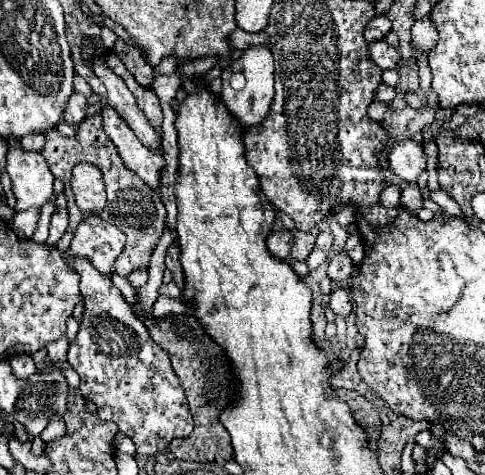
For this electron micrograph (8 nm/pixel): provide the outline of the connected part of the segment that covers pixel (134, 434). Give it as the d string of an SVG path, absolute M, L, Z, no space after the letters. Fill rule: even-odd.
M71 256L67 264L81 276L81 294L85 300L79 332L67 352L67 362L81 378L79 390L85 400L97 406L101 420L115 422L119 432L135 442L137 454L155 456L163 452L173 438L185 438L193 432L185 392L171 368L171 360L153 342L147 326L133 314L109 276L95 272L87 258Z

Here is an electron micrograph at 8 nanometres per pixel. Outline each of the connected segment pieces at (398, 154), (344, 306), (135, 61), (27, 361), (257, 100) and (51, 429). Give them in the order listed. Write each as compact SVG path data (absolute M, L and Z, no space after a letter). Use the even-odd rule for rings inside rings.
M413 140L393 144L389 152L389 170L407 182L417 180L417 176L425 170L423 148Z
M337 286L337 288L331 292L329 308L331 308L337 316L343 316L343 318L347 318L347 316L351 314L351 310L353 310L353 302L351 302L349 292L347 292L343 286Z
M121 40L115 42L115 48L113 52L123 60L123 64L127 66L127 70L135 76L135 80L143 86L143 88L151 88L151 82L153 82L153 68L141 58L141 52L123 44Z
M17 354L9 360L9 364L13 368L13 374L17 374L17 378L21 378L21 380L29 378L35 372L35 362L33 362L31 354Z
M249 46L235 62L231 62L229 68L223 70L221 80L221 98L225 106L231 110L231 114L237 116L237 120L245 128L259 124L267 116L273 100L273 56L267 46Z
M54 416L49 419L49 423L42 432L40 438L43 442L51 442L61 438L65 434L66 425L62 417Z

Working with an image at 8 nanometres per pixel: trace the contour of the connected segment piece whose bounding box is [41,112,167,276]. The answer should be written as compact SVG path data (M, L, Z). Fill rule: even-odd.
M97 112L97 114L87 116L79 124L79 130L77 130L77 134L73 138L61 136L57 130L49 130L47 132L47 142L45 142L43 150L41 150L41 154L47 160L53 176L59 176L63 180L63 184L65 184L63 194L67 198L67 210L69 210L69 230L67 230L67 236L85 218L85 214L81 214L79 208L75 206L75 196L73 196L71 186L69 186L71 170L79 162L89 162L89 164L93 164L93 166L97 166L101 170L105 186L107 186L107 206L103 208L101 218L107 220L107 222L113 222L115 226L119 226L125 232L125 236L127 236L123 254L113 264L113 272L119 274L119 276L127 276L129 272L133 272L137 268L143 268L143 266L147 268L149 266L149 258L151 258L151 254L153 254L153 250L155 250L155 246L157 246L157 242L159 242L159 238L163 234L167 210L161 204L159 192L149 188L135 172L131 172L123 164L123 160L117 154L117 148L113 146L113 142L109 140L109 136L103 130L101 114Z

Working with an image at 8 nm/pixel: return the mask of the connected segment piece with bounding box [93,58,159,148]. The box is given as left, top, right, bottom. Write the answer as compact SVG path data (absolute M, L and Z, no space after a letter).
M99 58L93 60L93 70L95 70L97 76L101 76L101 82L105 84L105 88L109 92L107 94L109 106L113 106L119 112L119 116L123 120L127 120L127 124L133 128L133 132L139 136L139 140L145 146L155 148L157 140L159 140L159 134L149 126L147 118L137 108L135 96L129 92L129 88L125 86L125 82L119 76L115 76Z

